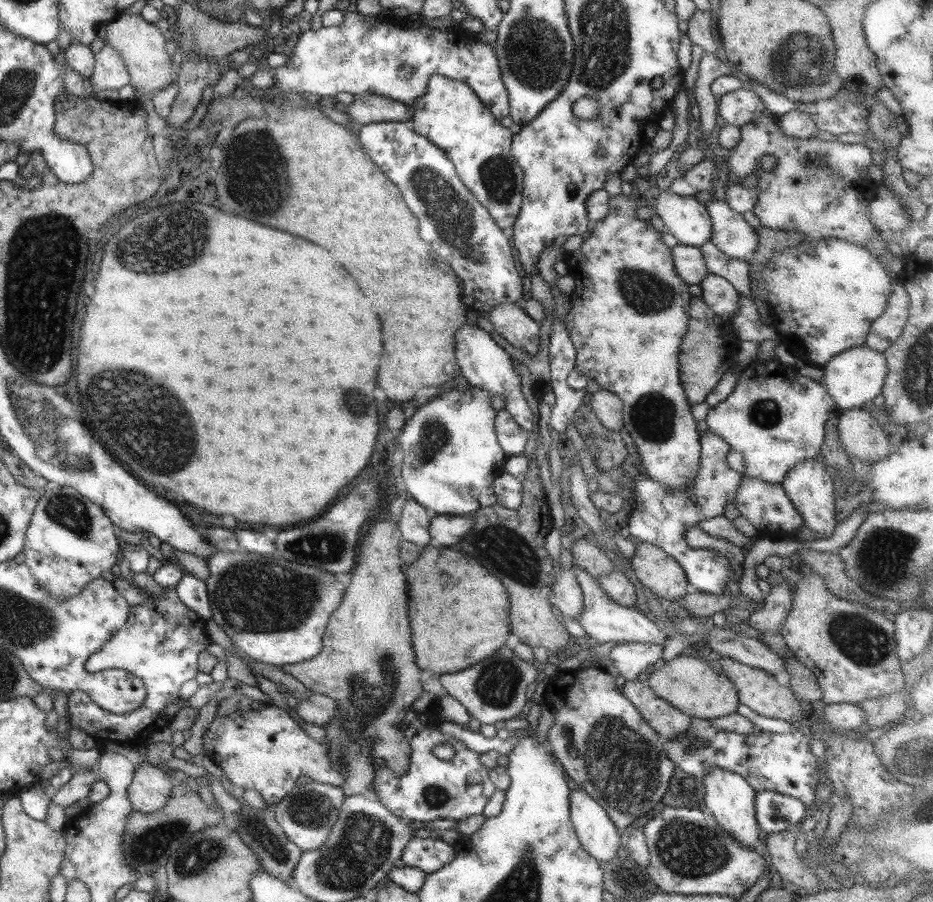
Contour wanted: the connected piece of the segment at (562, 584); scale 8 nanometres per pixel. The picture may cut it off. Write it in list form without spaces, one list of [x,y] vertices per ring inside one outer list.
[[[573,567],[560,569],[560,574],[553,576],[554,585],[550,589],[548,602],[560,610],[566,618],[578,619],[584,611],[583,591],[581,590]]]

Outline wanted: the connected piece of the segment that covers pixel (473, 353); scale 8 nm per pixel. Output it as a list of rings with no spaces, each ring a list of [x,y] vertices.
[[[470,322],[461,326],[456,334],[456,358],[462,376],[472,387],[485,390],[490,397],[502,396],[506,404],[505,410],[509,412],[511,419],[526,432],[533,431],[534,412],[522,393],[521,378],[514,368],[511,356],[503,349],[502,342],[489,327],[473,325]]]

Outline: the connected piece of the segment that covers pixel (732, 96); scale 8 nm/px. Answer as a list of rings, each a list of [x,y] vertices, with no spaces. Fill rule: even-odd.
[[[744,88],[726,93],[720,97],[719,112],[724,122],[736,127],[750,124],[750,121],[766,114],[766,107],[752,90]]]

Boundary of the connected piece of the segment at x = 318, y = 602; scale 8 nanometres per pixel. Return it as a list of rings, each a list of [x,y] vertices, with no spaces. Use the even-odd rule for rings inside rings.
[[[240,548],[234,552],[213,552],[207,564],[210,578],[206,580],[208,597],[212,606],[212,618],[232,639],[242,656],[274,666],[297,664],[312,660],[322,649],[330,616],[340,607],[345,588],[337,576],[301,562],[284,560],[276,554],[263,555]]]

